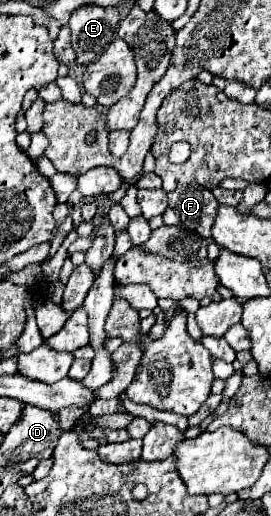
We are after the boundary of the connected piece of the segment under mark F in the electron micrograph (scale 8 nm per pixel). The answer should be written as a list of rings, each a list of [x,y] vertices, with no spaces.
[[[198,184],[178,186],[168,194],[168,210],[162,214],[166,226],[180,226],[210,238],[218,202],[212,192]]]

